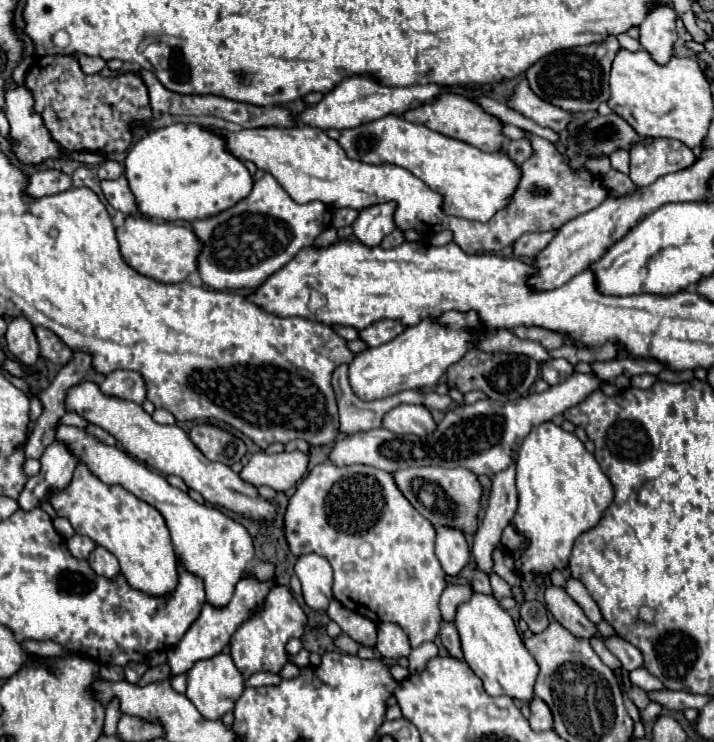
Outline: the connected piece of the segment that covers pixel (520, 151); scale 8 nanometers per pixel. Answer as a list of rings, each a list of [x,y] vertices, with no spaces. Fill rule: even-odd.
[[[526,139],[508,141],[506,147],[504,147],[504,151],[506,151],[506,155],[508,155],[514,163],[518,163],[518,165],[532,155],[532,147],[530,147],[530,143],[528,143]]]

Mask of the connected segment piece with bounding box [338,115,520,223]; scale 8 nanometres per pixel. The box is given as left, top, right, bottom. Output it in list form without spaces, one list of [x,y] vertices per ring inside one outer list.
[[[386,115],[354,129],[344,129],[338,143],[348,157],[362,163],[392,163],[408,169],[422,179],[430,189],[444,197],[444,211],[448,215],[470,221],[488,221],[502,209],[520,181],[520,169],[502,153],[484,153],[464,141],[444,137],[424,125],[416,125],[398,115]]]

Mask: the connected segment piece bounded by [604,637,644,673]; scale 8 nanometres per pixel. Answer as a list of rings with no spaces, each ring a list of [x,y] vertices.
[[[610,637],[610,639],[606,639],[604,643],[606,643],[606,647],[620,659],[622,667],[626,669],[626,673],[644,667],[642,653],[640,653],[634,645],[630,645],[628,641],[624,641],[622,637]]]

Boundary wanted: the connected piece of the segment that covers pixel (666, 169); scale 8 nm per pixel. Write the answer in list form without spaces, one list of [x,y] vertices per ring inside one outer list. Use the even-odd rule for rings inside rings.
[[[652,139],[650,143],[632,143],[630,149],[630,179],[644,187],[658,177],[680,171],[696,161],[692,149],[676,139]]]

